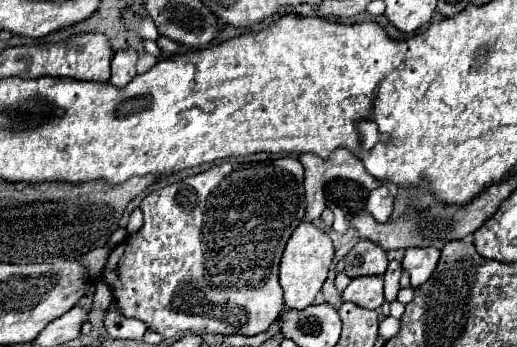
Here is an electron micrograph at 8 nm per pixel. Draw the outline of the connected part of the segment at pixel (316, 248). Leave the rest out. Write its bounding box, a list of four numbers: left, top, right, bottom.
[279,222,335,310]

